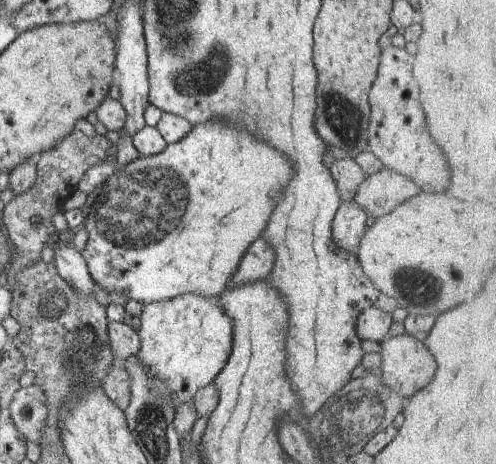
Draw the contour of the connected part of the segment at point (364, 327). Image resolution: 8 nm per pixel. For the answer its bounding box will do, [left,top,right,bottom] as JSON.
[357,305,391,344]

